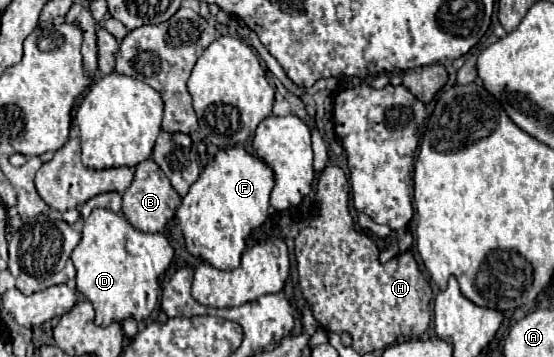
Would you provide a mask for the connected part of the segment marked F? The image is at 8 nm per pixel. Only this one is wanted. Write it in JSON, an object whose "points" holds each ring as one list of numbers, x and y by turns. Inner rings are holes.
{"points":[[240,144,218,150,202,170,200,178,192,184,190,192,182,198,176,212,188,252,220,270,238,268,246,236,268,218,272,188,274,172,254,152]]}

